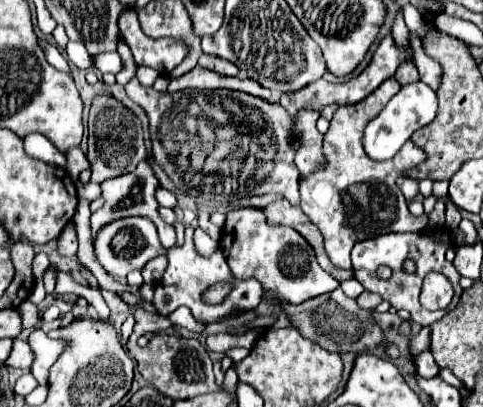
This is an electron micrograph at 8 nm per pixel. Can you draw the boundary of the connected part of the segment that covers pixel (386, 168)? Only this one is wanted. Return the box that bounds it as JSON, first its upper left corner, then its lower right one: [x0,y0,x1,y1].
[300,76,428,270]

